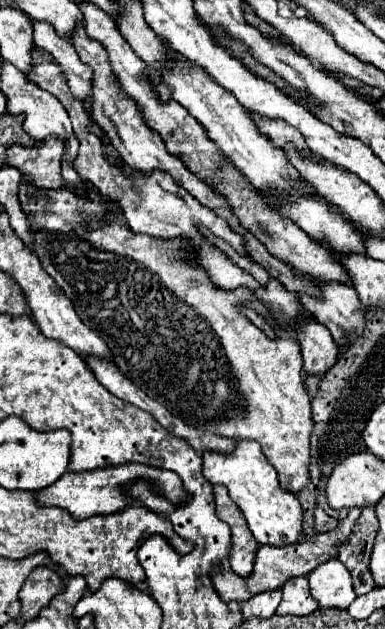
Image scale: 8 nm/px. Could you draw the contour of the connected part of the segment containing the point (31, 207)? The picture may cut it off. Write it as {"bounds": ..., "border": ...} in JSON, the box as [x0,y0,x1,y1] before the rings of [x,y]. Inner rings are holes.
{"bounds":[19,176,313,494],"border":[[[23,176],[19,198],[21,198],[21,206],[25,206],[25,212],[29,212],[33,216],[31,226],[35,230],[35,254],[41,260],[45,272],[51,274],[51,278],[63,288],[67,298],[73,302],[79,318],[91,330],[97,330],[97,334],[101,334],[101,338],[105,338],[105,344],[109,346],[109,350],[113,350],[113,360],[115,360],[117,368],[135,386],[139,386],[149,398],[153,398],[155,402],[169,408],[171,414],[177,414],[177,418],[181,418],[185,424],[197,428],[197,430],[213,432],[213,434],[233,438],[233,440],[259,442],[263,448],[263,454],[269,458],[273,468],[277,468],[279,482],[281,482],[283,490],[287,490],[291,494],[299,494],[303,488],[307,488],[309,486],[309,460],[311,460],[309,438],[313,432],[313,420],[311,420],[311,400],[307,396],[307,390],[305,390],[305,384],[301,378],[303,358],[301,358],[299,342],[291,334],[285,334],[285,338],[275,338],[275,340],[267,338],[263,330],[253,326],[237,310],[237,302],[241,302],[241,298],[249,298],[249,290],[233,290],[233,294],[225,294],[225,290],[217,290],[217,286],[213,286],[213,282],[209,282],[205,278],[205,274],[201,274],[201,270],[193,270],[193,266],[185,266],[185,262],[181,262],[181,254],[179,254],[179,250],[185,250],[185,242],[181,242],[181,238],[175,238],[175,242],[153,242],[153,238],[145,238],[145,234],[133,234],[121,222],[113,222],[113,226],[101,226],[101,230],[85,230],[85,226],[81,226],[81,218],[85,218],[85,214],[97,214],[97,210],[101,210],[101,206],[97,206],[97,198],[101,198],[101,196],[91,184],[89,184],[89,194],[85,194],[85,198],[81,198],[81,194],[73,194],[73,190],[65,190],[65,188],[59,188],[59,190],[35,188],[35,186],[31,186],[29,178]]]}

